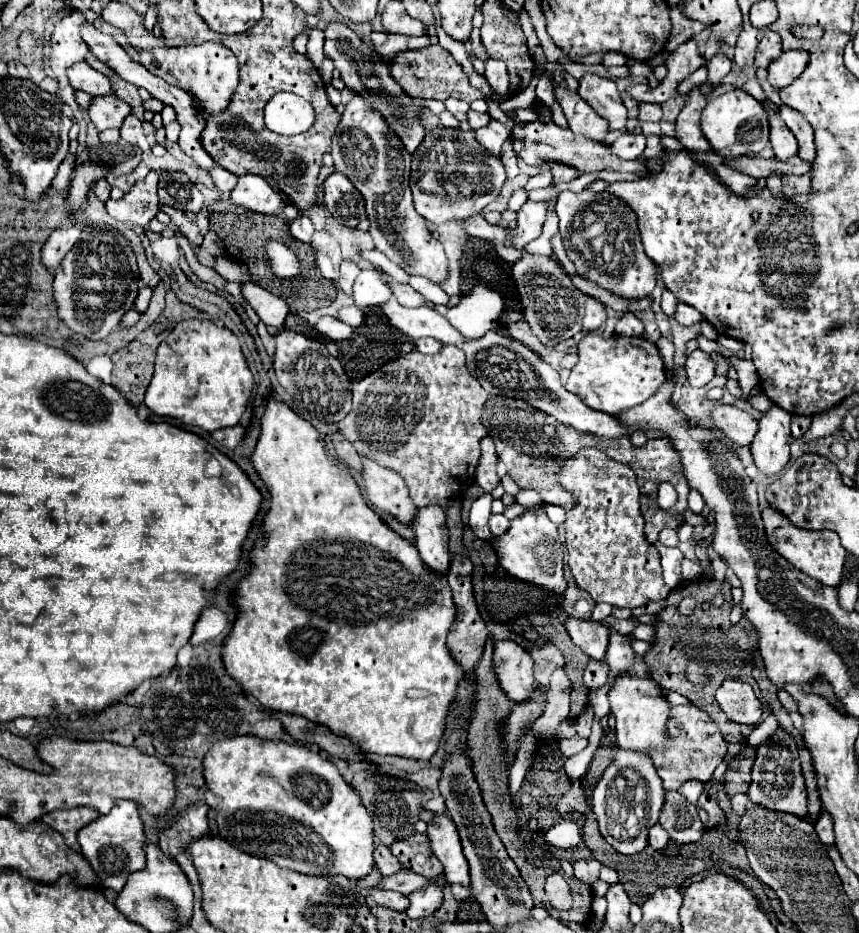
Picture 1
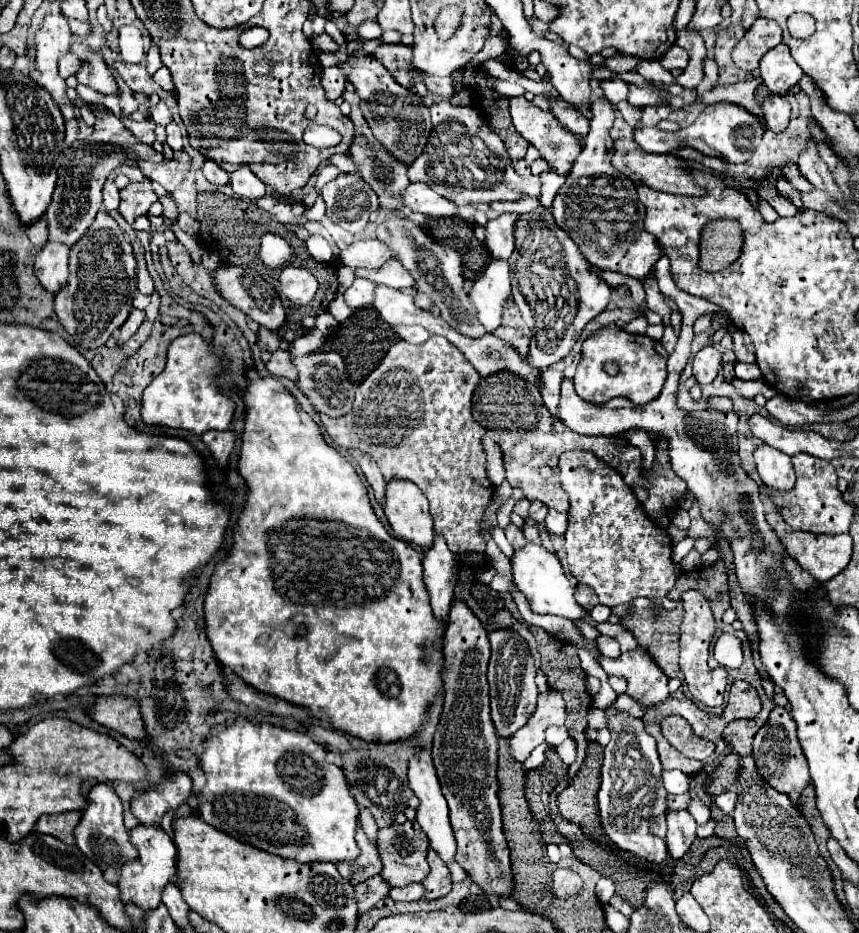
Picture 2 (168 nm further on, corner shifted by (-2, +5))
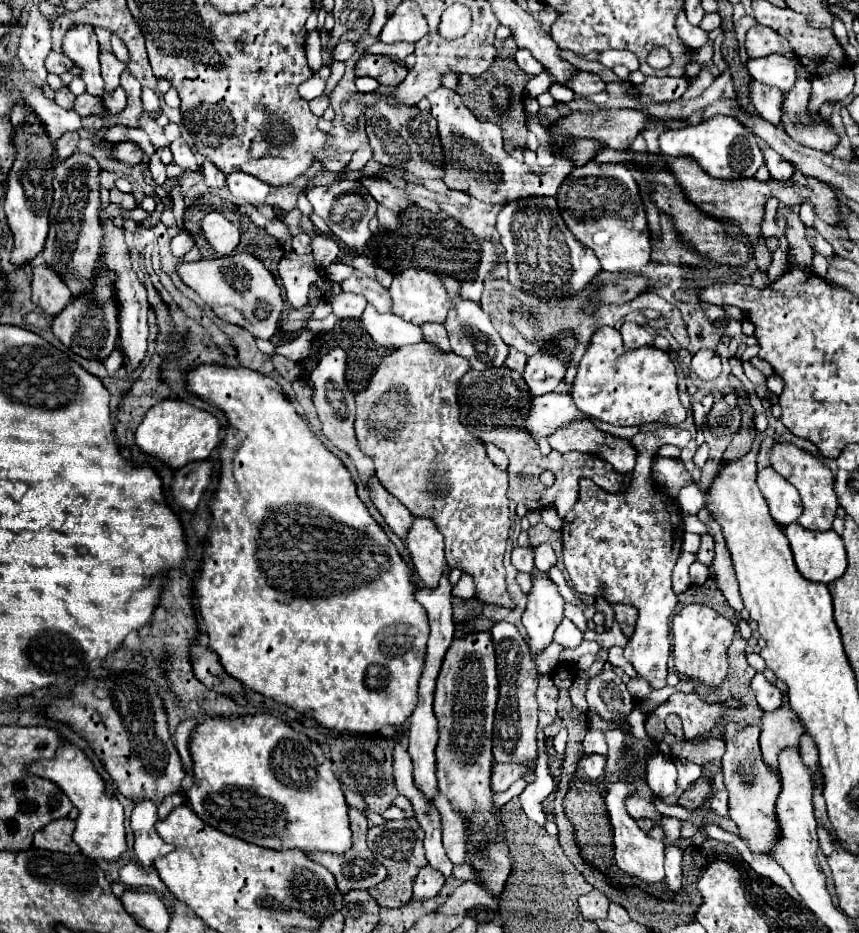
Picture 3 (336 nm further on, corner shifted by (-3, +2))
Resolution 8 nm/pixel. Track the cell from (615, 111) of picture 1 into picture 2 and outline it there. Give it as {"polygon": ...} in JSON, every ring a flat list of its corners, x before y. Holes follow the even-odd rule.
{"polygon":[[600,97,590,105,590,113,592,119,584,149,570,169,564,189,554,199,552,215,556,225,568,233,590,265,642,281,650,275,662,251,656,237,644,229,646,211,638,201,634,181,616,171,610,163,612,139,608,131,616,117,612,103]]}

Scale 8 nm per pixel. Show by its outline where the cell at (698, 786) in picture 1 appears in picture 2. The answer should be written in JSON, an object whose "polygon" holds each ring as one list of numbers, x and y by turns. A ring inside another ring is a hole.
{"polygon":[[676,769,672,771,662,771,662,781,664,781,664,789,672,795,678,793,686,793,690,789,690,775,686,773,678,773]]}

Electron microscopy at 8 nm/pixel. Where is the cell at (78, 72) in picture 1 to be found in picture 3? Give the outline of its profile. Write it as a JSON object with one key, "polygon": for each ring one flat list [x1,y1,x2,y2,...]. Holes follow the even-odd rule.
{"polygon":[[49,52,47,62,45,62,45,68,47,68,47,72,61,76,63,72,67,72,71,68,71,64,73,62,65,54,61,54,61,52]]}

